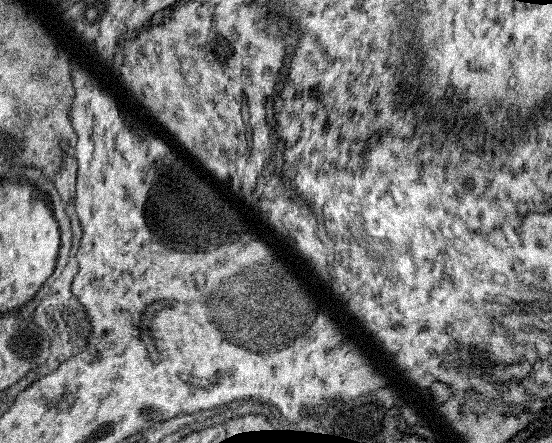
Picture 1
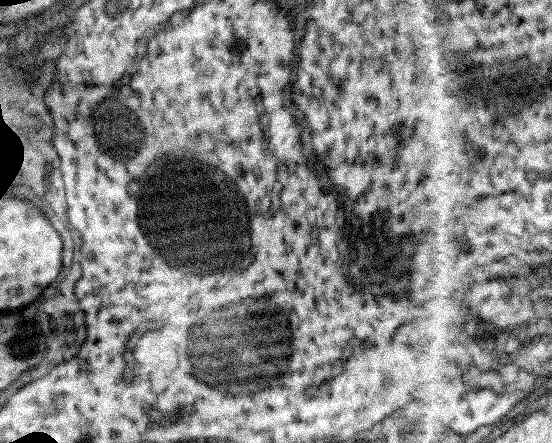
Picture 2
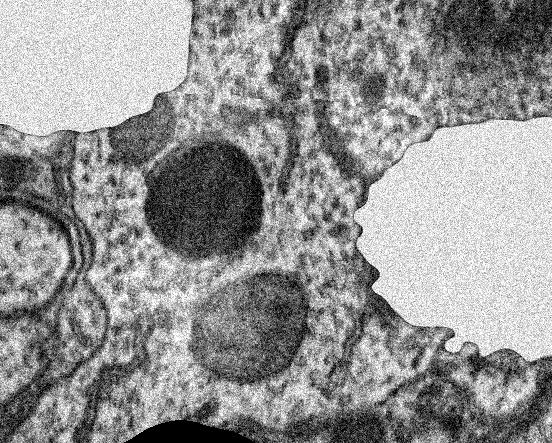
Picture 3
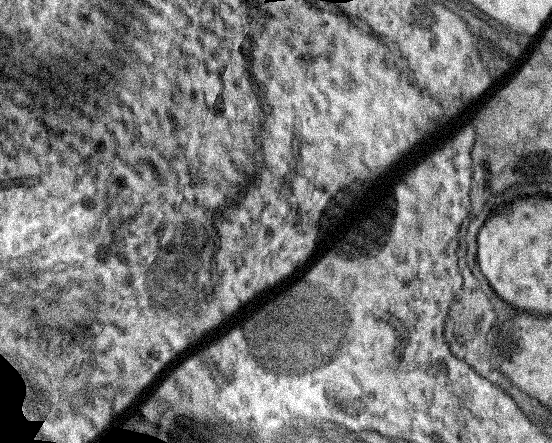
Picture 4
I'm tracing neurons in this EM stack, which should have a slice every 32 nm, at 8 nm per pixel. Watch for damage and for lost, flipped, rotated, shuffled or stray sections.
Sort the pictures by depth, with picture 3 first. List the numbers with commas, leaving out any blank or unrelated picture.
3, 4, 2, 1

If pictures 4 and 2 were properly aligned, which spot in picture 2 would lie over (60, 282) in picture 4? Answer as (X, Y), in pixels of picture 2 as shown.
(509, 276)

